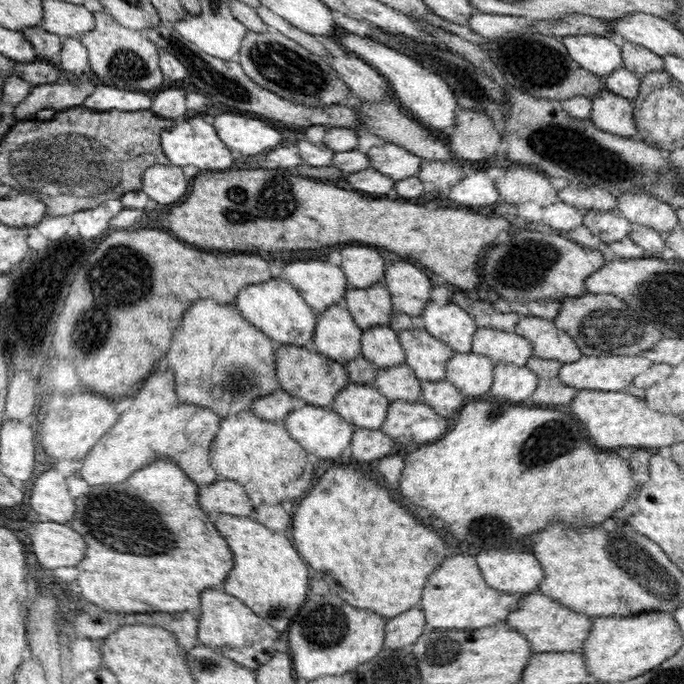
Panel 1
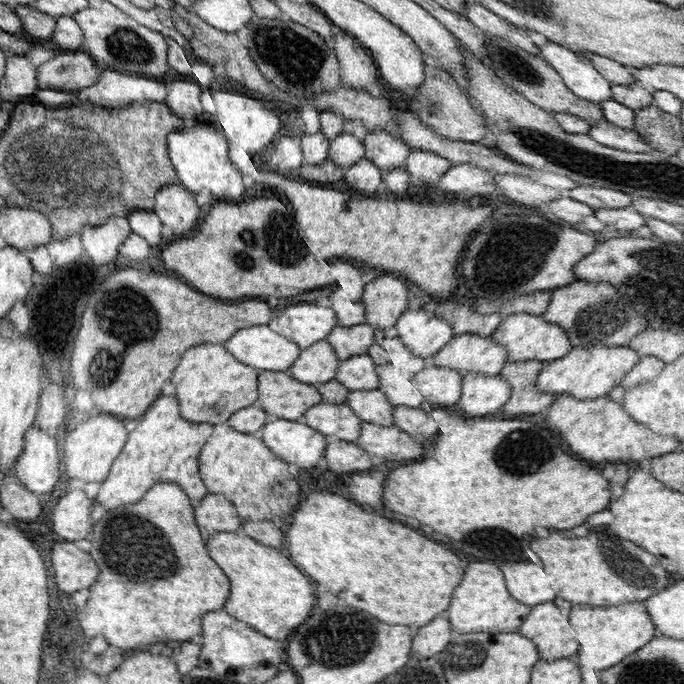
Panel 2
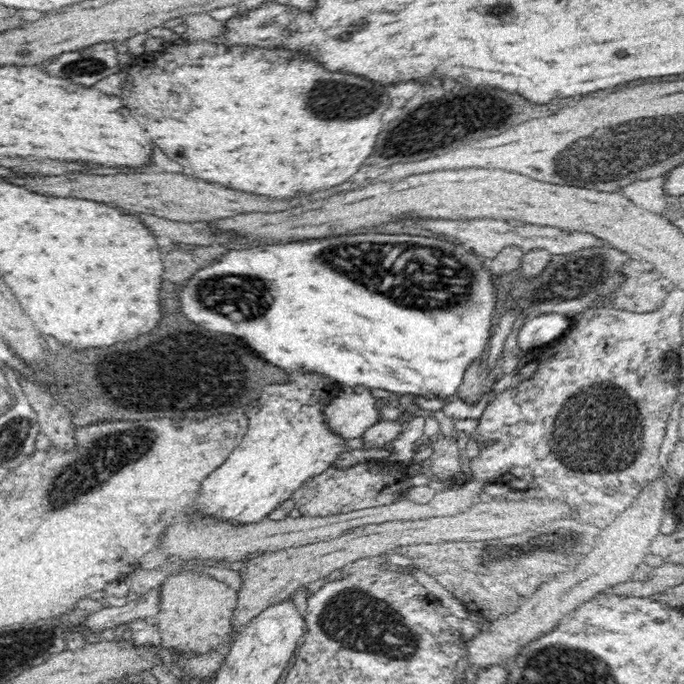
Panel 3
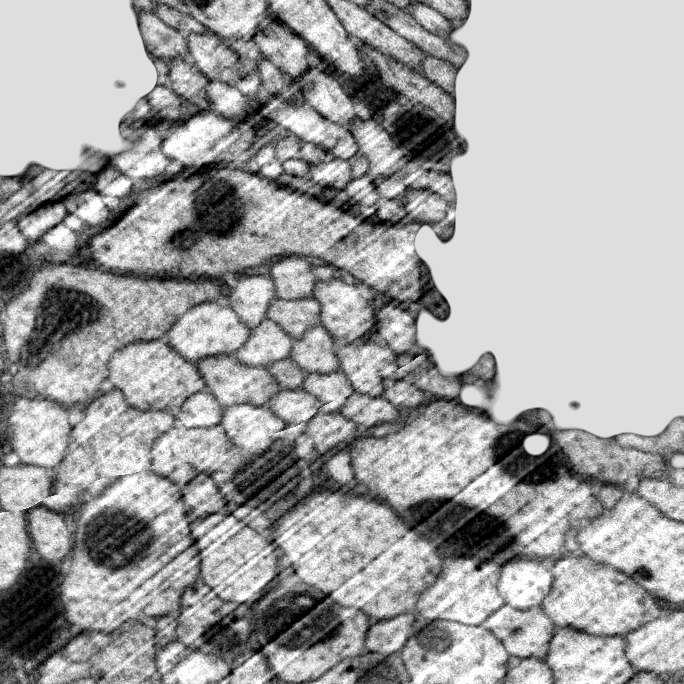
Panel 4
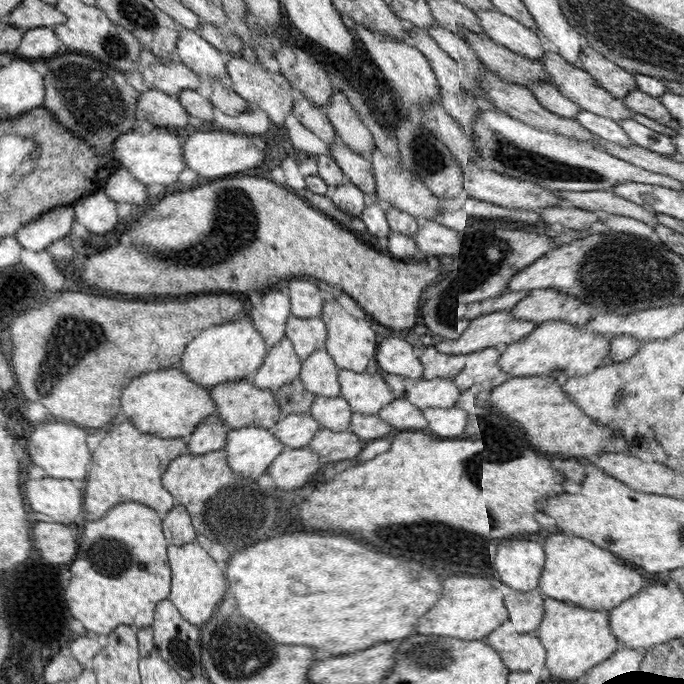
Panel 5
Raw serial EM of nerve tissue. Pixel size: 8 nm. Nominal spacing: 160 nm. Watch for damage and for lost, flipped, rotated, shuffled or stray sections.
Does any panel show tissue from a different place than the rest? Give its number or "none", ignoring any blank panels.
3

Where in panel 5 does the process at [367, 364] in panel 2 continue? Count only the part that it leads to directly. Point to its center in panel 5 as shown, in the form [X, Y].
[321, 374]

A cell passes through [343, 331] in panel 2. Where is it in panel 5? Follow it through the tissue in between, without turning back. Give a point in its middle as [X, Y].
[307, 337]

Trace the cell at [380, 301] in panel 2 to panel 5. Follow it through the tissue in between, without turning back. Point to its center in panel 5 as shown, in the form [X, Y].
[352, 343]

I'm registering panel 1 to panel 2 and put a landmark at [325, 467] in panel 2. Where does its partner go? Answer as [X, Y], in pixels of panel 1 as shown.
[339, 458]

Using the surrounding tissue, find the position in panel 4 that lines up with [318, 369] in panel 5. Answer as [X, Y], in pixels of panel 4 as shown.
[298, 347]

